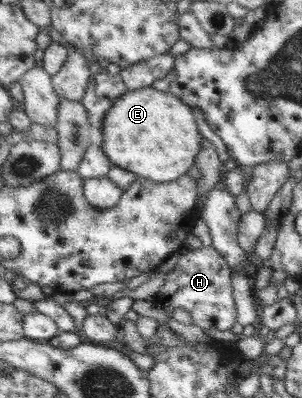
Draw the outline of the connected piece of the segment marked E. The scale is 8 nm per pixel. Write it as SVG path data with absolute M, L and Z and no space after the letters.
M152 87L127 91L121 95L107 111L102 128L102 147L110 161L138 176L158 183L181 179L196 164L196 158L202 147L204 136L196 123L194 109L185 104L170 91L156 90Z

